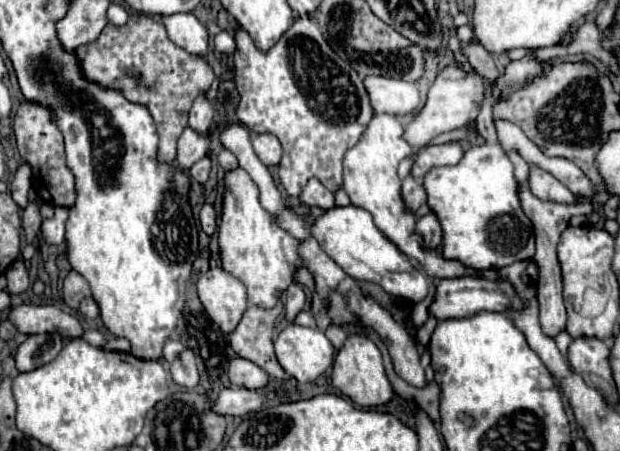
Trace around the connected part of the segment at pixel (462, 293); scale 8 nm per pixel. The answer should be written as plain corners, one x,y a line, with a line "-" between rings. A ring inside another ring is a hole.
458,277
458,279
442,279
436,283
436,295
432,305
428,307
428,313
442,319
458,319
458,317
472,317
480,311
510,311
510,309
522,309
522,301
516,297
514,287
506,281
488,281
484,277

